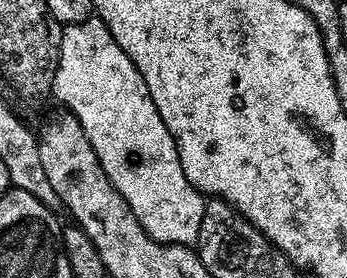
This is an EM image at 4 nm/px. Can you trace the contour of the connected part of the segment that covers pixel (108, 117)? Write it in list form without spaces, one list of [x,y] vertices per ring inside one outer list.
[[[98,18],[63,25],[51,95],[57,96],[64,103],[61,105],[74,113],[78,122],[82,122],[82,130],[86,130],[86,138],[90,138],[90,146],[94,146],[94,154],[98,154],[102,170],[118,194],[122,194],[146,234],[150,234],[150,238],[160,244],[195,245],[196,239],[200,237],[205,197],[194,186],[190,186],[186,174],[182,174],[176,140],[170,130],[166,130],[166,122],[162,122],[154,106],[154,98],[150,98],[150,90],[146,90],[142,74],[134,62],[130,62],[126,50],[114,42],[114,34],[110,34],[110,30]]]

